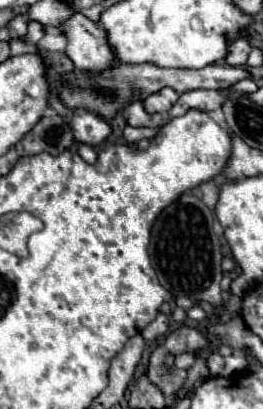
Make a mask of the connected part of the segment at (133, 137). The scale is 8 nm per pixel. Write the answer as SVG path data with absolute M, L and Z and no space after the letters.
M126 127L122 135L124 135L124 141L126 141L128 145L134 145L134 143L138 143L138 141L144 139L144 137L154 137L156 131L158 131L158 129L134 129L134 127Z

